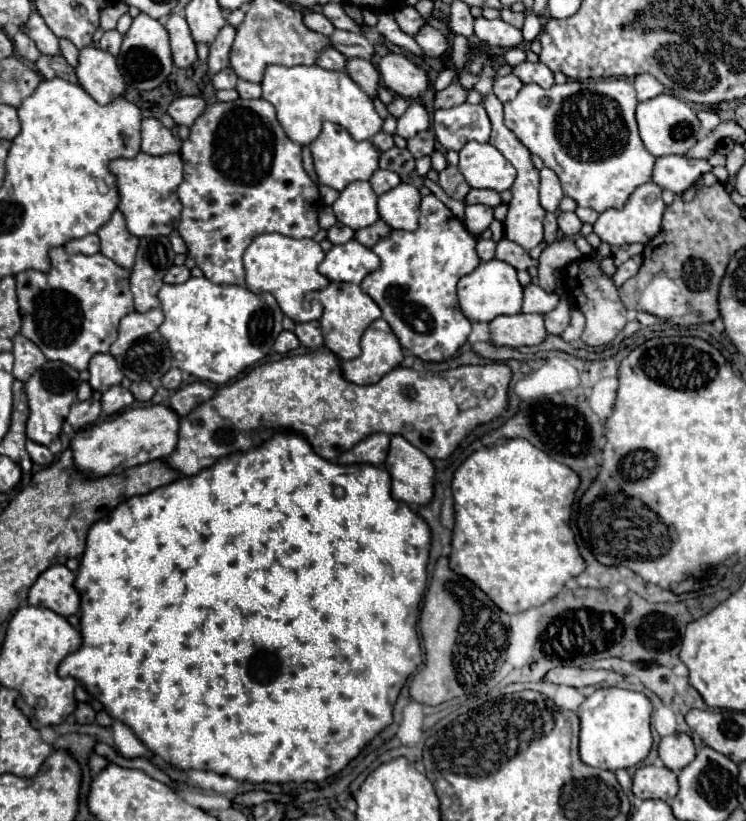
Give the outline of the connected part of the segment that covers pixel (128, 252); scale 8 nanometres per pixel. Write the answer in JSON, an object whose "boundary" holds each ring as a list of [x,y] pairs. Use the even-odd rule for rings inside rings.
{"boundary":[[[116,210],[110,218],[108,224],[104,224],[98,230],[100,242],[102,242],[102,254],[108,256],[110,260],[114,260],[118,266],[130,270],[134,266],[134,258],[136,258],[136,250],[138,250],[138,240],[136,236],[132,236],[126,228],[126,220],[124,214],[120,210]]]}

